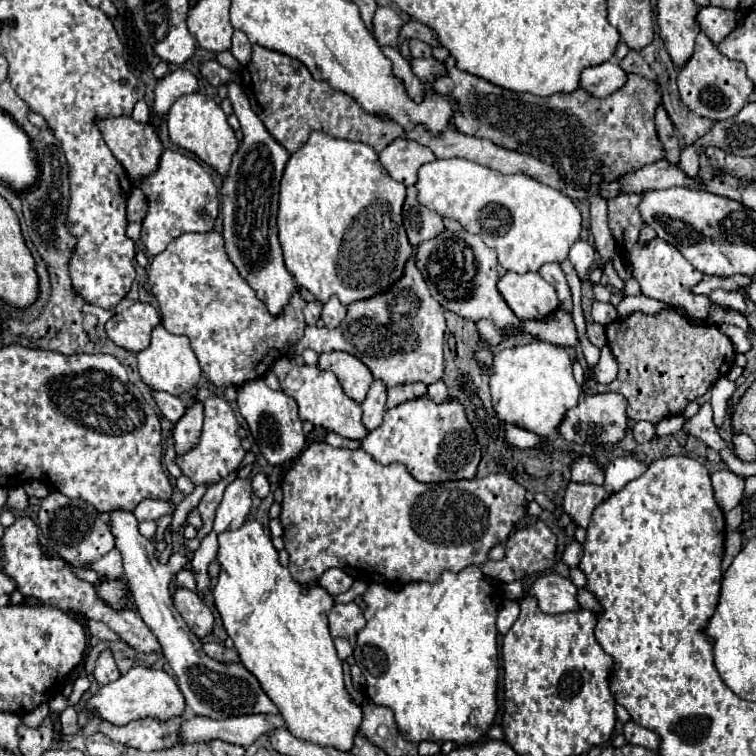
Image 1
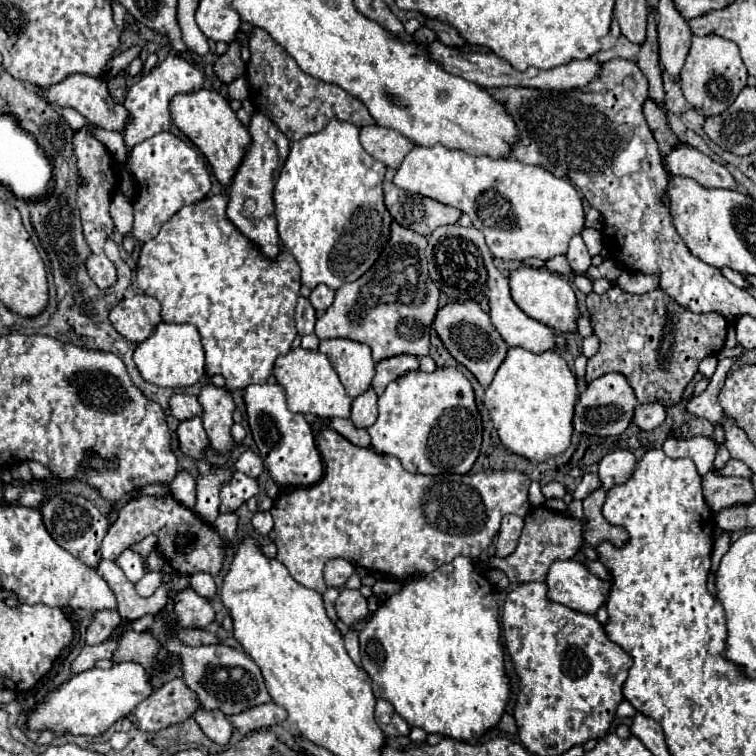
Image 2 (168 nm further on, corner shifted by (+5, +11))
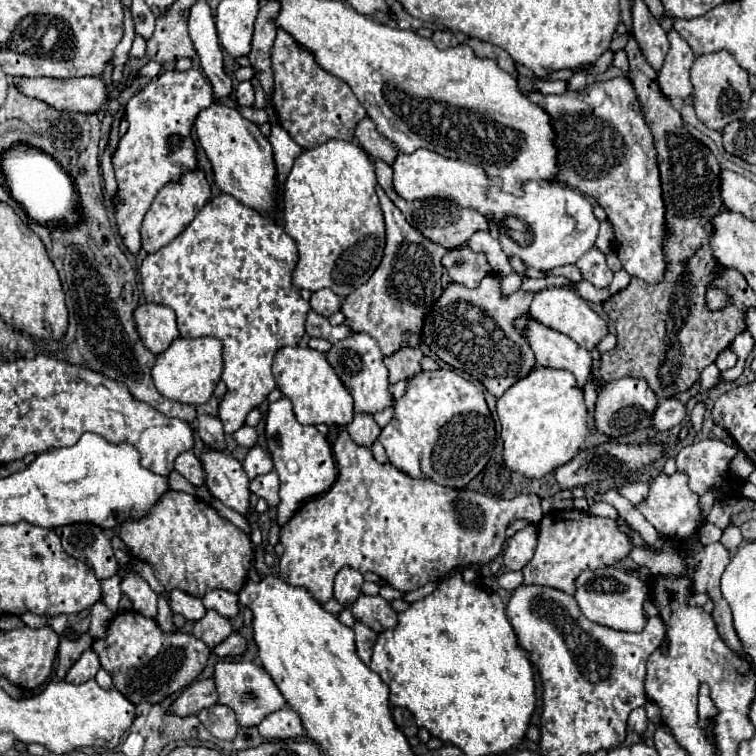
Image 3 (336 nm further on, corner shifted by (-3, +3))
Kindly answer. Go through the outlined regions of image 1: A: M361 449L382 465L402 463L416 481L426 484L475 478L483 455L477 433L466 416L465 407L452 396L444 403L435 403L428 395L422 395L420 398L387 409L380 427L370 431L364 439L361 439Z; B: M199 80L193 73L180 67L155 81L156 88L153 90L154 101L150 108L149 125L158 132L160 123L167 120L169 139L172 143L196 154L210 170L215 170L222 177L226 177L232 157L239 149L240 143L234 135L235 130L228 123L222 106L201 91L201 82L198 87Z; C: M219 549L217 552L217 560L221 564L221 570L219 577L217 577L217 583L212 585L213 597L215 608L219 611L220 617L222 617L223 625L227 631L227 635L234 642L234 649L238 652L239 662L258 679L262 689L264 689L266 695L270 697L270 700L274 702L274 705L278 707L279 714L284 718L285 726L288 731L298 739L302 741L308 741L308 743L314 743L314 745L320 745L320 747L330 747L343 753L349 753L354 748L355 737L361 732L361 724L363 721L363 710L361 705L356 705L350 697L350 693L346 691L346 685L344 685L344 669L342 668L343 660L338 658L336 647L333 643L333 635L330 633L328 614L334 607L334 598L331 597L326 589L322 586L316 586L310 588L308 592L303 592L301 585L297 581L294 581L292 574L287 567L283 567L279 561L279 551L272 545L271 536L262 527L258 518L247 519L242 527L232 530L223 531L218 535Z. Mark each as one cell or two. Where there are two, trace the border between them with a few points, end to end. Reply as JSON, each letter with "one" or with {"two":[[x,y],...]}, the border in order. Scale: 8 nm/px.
{"A":"one","B":{"two":[[200,91],[183,94],[169,108],[166,116],[167,119]]},"C":"one"}

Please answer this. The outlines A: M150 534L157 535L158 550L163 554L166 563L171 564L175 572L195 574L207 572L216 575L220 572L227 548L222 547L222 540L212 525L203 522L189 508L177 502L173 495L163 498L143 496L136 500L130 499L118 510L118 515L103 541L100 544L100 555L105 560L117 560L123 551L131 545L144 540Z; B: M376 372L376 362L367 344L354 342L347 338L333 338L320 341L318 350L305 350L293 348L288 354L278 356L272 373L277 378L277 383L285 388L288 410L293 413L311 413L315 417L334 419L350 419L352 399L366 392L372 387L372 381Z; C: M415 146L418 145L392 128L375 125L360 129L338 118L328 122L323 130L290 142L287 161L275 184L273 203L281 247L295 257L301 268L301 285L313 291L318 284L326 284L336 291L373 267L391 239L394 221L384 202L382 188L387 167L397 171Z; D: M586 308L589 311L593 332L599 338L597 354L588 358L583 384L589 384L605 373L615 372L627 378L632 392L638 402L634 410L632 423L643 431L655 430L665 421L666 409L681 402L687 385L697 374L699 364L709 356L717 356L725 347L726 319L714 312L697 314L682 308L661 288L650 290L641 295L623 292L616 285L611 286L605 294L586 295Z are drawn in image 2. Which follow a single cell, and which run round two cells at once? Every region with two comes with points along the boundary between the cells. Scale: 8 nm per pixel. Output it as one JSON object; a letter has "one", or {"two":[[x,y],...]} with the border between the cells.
{"A":"one","B":{"two":[[317,351],[320,351],[328,359],[338,376],[338,380],[351,399]]},"C":{"two":[[360,129],[359,140],[362,147],[387,166]]},"D":{"two":[[638,404],[658,402],[665,409]]}}

